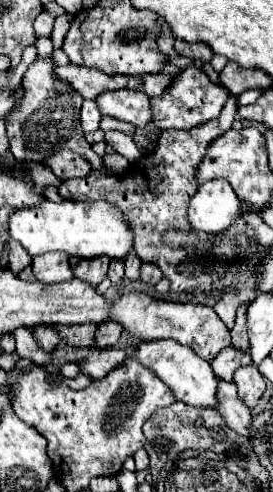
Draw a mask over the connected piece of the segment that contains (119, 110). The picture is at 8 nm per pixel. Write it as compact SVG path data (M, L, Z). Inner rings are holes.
M119 89L119 91L107 91L99 95L97 99L101 115L109 115L121 121L129 121L137 127L145 127L153 121L151 115L151 103L149 97L135 89Z

